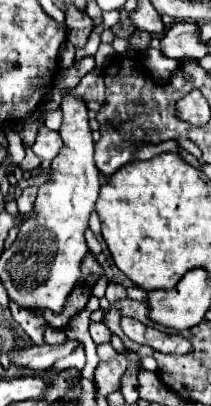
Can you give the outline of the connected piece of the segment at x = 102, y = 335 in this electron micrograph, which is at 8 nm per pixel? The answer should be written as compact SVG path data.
M99 321L99 323L93 323L89 327L91 339L95 341L95 345L101 345L101 343L109 343L111 341L111 331Z

